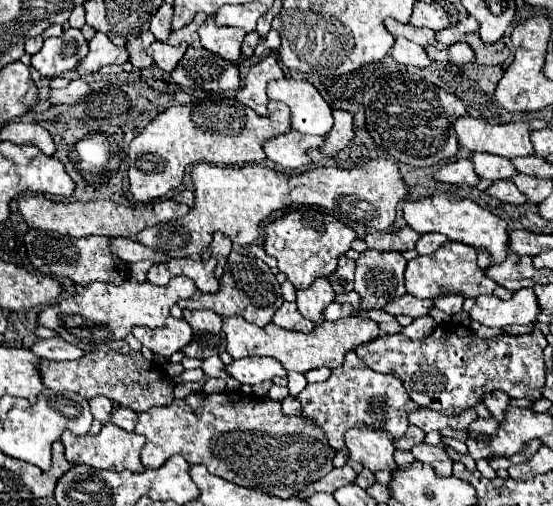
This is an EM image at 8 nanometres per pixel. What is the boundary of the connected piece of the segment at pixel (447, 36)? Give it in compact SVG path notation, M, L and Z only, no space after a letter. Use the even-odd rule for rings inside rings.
M464 20L464 22L458 22L442 32L436 34L436 40L444 46L450 46L450 44L456 44L456 42L462 42L466 38L468 32L476 32L476 20Z

